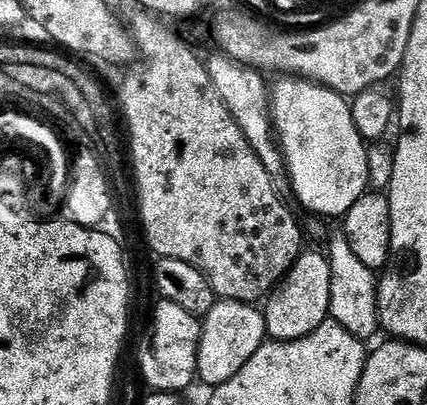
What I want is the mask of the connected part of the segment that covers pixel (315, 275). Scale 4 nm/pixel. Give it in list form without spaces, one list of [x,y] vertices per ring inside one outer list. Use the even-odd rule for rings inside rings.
[[[302,253],[265,303],[267,335],[276,342],[295,342],[316,332],[316,328],[320,328],[320,324],[330,318],[331,296],[332,272],[329,257],[325,253]]]

